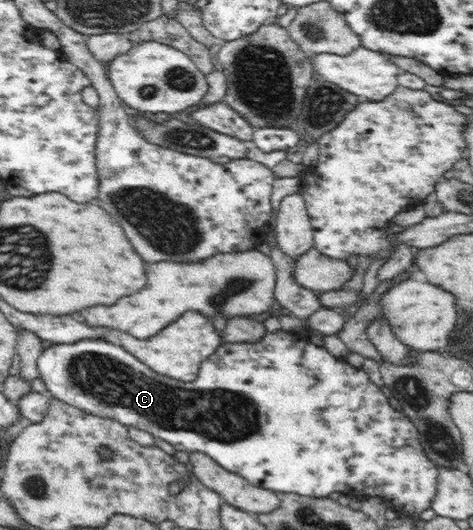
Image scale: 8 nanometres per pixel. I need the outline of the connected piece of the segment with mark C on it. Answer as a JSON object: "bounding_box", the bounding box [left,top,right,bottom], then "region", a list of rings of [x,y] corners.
{"bounding_box":[38,330,438,513],"region":[[[285,330],[266,333],[265,337],[257,343],[230,343],[223,344],[215,350],[200,365],[200,372],[190,382],[179,381],[151,371],[147,365],[137,361],[133,355],[129,355],[123,347],[99,341],[99,339],[81,339],[71,345],[55,343],[42,351],[38,357],[38,372],[47,388],[47,393],[55,399],[60,399],[69,405],[82,409],[87,413],[95,413],[99,417],[111,417],[115,421],[128,427],[136,427],[151,433],[155,438],[164,439],[173,445],[177,451],[205,453],[212,457],[221,467],[233,473],[239,474],[254,486],[271,490],[272,492],[295,493],[300,496],[312,498],[324,498],[331,495],[333,491],[349,496],[355,495],[359,498],[381,497],[387,505],[393,505],[395,509],[401,507],[405,513],[421,513],[429,509],[431,500],[434,499],[438,489],[438,466],[431,458],[423,453],[423,447],[419,443],[419,432],[413,422],[399,413],[393,411],[389,400],[385,399],[382,388],[369,381],[369,376],[362,368],[356,368],[343,358],[332,355],[323,346],[315,347],[313,343],[299,339],[297,335]]]}

